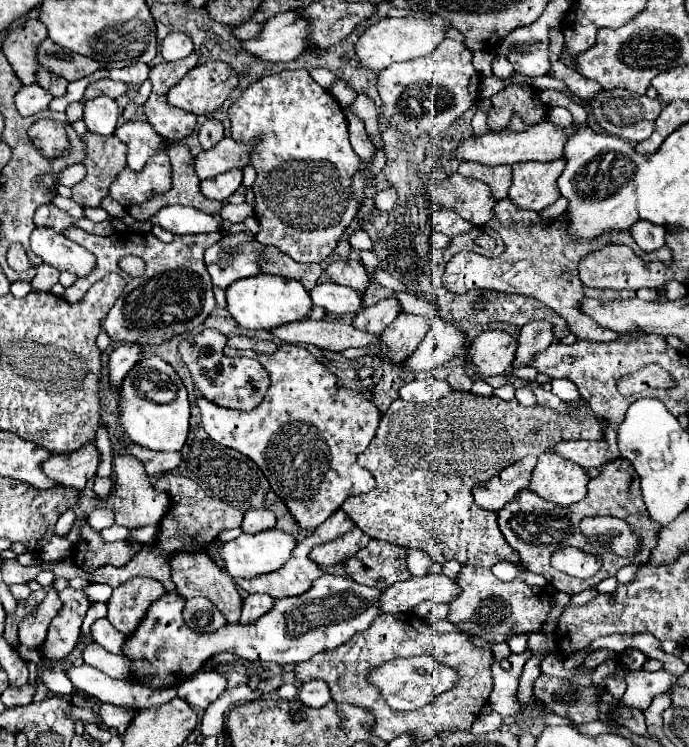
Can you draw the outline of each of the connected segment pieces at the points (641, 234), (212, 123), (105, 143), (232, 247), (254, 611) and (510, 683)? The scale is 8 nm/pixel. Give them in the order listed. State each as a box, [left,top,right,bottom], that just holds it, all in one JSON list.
[[630,222,666,252],[200,118,224,150],[72,132,126,206],[204,232,264,290],[240,594,274,624],[490,648,532,714]]

